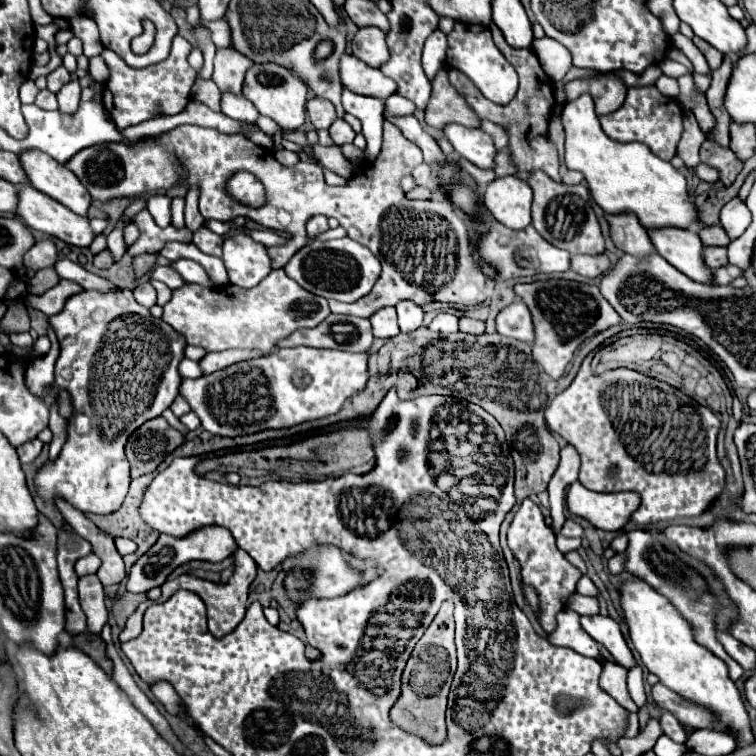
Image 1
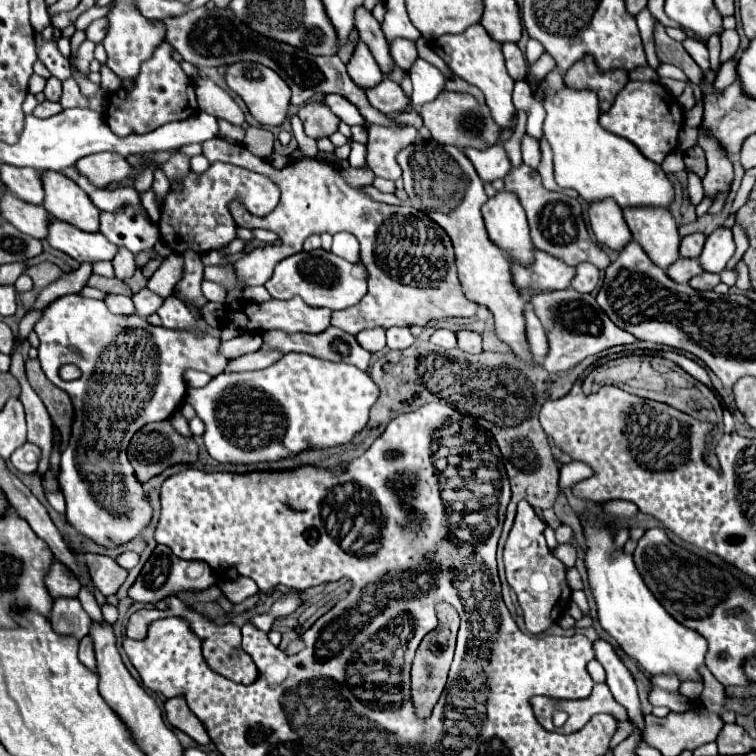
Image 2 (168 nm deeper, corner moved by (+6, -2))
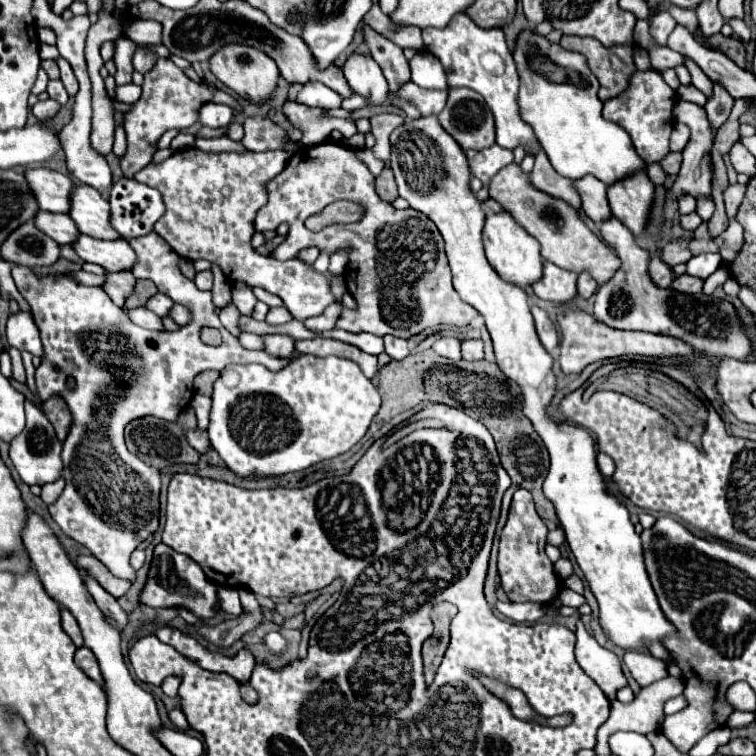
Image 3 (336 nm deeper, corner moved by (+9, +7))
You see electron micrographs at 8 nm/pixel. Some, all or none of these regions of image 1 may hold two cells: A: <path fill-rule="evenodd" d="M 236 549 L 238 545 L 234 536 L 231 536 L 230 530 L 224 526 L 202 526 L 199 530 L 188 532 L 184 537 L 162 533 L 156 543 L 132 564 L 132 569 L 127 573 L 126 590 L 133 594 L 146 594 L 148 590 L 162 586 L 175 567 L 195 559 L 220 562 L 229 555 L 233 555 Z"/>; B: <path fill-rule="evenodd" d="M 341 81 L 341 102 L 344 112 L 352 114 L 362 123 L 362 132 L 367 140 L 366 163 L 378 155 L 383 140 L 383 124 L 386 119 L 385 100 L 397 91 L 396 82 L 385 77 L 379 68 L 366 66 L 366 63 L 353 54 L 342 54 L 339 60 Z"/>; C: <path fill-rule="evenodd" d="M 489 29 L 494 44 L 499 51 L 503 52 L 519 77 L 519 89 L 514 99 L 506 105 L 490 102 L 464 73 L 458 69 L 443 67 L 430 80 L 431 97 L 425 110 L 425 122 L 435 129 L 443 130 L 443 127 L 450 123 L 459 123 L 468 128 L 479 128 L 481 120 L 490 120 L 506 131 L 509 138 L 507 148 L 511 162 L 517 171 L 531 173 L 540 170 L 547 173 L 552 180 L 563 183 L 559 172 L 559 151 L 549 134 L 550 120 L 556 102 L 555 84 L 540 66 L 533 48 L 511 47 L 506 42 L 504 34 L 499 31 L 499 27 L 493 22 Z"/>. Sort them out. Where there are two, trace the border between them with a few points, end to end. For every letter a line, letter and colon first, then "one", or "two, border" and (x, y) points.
A: one
B: two, border (342, 89), (375, 96), (384, 100)
C: two, border (447, 68), (446, 72), (450, 84), (480, 120)

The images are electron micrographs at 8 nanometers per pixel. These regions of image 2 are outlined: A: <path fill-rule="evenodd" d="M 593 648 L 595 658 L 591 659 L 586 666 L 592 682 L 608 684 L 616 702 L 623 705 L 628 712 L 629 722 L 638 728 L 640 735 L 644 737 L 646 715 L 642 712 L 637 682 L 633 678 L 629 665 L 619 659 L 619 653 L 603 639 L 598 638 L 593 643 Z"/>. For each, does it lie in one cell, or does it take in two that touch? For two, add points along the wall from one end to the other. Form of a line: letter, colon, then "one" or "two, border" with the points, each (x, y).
A: two, border (594, 658), (602, 665), (606, 681)

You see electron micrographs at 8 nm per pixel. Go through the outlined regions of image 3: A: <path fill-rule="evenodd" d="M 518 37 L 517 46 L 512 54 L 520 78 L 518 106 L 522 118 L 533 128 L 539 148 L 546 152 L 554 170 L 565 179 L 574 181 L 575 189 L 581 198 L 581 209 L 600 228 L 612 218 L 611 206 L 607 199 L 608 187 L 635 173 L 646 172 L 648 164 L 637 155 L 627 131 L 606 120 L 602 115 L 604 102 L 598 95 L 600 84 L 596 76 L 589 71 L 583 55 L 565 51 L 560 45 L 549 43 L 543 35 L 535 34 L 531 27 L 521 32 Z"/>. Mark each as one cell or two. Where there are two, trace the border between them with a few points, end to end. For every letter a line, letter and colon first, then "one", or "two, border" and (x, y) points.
A: two, border (574, 181), (584, 175), (591, 174), (607, 187)

